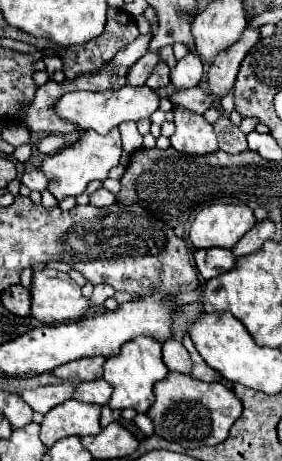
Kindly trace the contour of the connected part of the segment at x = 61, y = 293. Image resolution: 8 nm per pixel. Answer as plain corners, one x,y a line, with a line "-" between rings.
52,268
34,270
30,294
30,314
42,324
80,320
90,308
80,286
68,274
54,276

